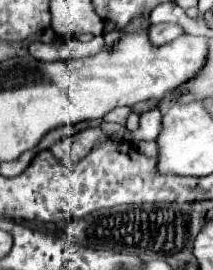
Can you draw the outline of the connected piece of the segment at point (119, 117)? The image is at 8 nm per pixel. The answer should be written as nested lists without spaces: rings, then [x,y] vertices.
[[[115,108],[115,110],[111,110],[103,120],[105,120],[105,122],[115,122],[115,124],[125,126],[129,114],[131,114],[131,108]]]

